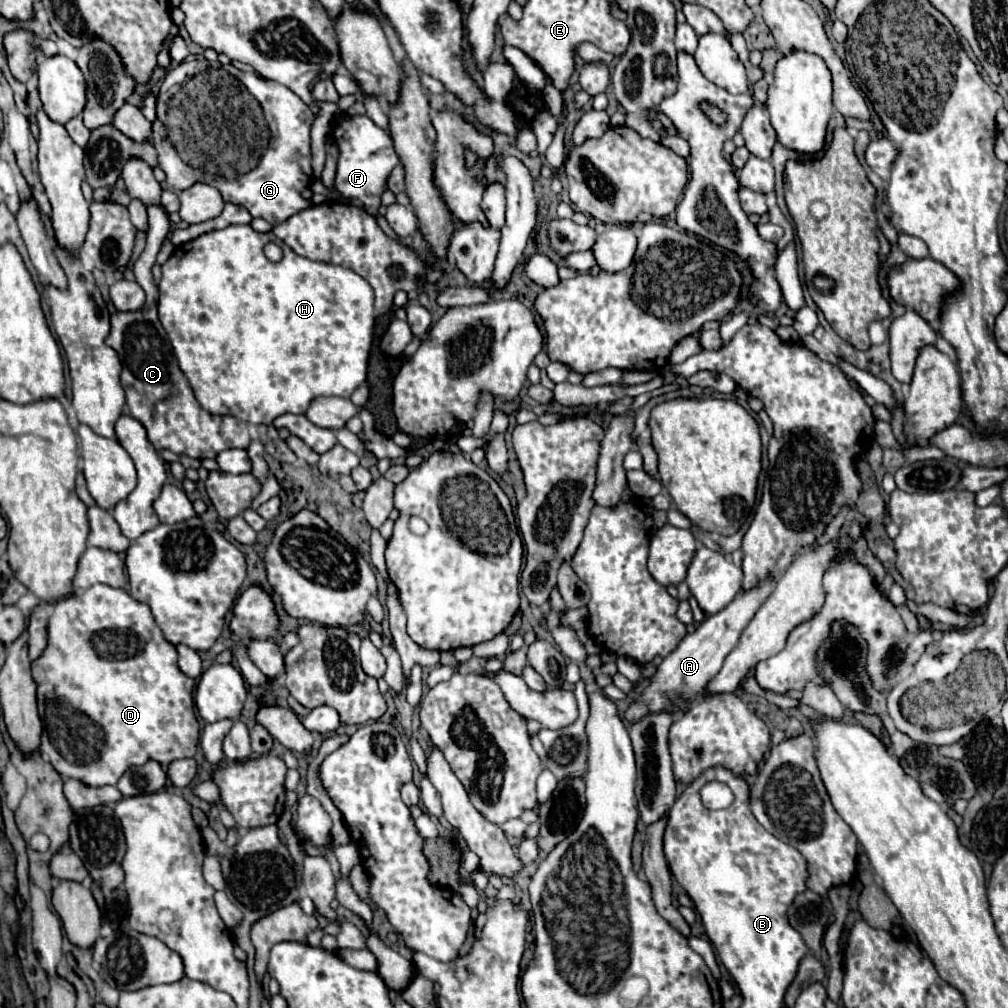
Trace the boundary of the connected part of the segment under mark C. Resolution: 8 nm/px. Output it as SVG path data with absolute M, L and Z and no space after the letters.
M151 205L147 213L149 213L147 247L141 253L141 257L137 259L137 263L133 265L135 281L145 289L147 301L139 311L111 315L111 331L105 339L105 343L117 351L123 363L121 383L125 389L127 411L131 417L143 423L143 427L147 429L147 437L157 451L169 449L177 455L189 455L195 459L205 459L205 457L213 459L223 449L231 449L231 447L245 449L251 441L249 425L231 415L221 417L221 415L213 415L205 411L203 407L199 407L185 375L177 367L173 347L157 317L159 289L153 283L153 275L151 275L155 257L169 233L169 219L167 219L167 213L157 205Z

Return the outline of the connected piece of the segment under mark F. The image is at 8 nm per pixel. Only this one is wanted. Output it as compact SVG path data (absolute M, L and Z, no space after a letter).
M367 115L339 117L331 129L333 143L341 143L341 159L337 159L335 188L345 199L357 199L369 215L377 215L381 205L381 195L387 189L387 177L399 163L393 147L393 139L387 131L379 129Z

